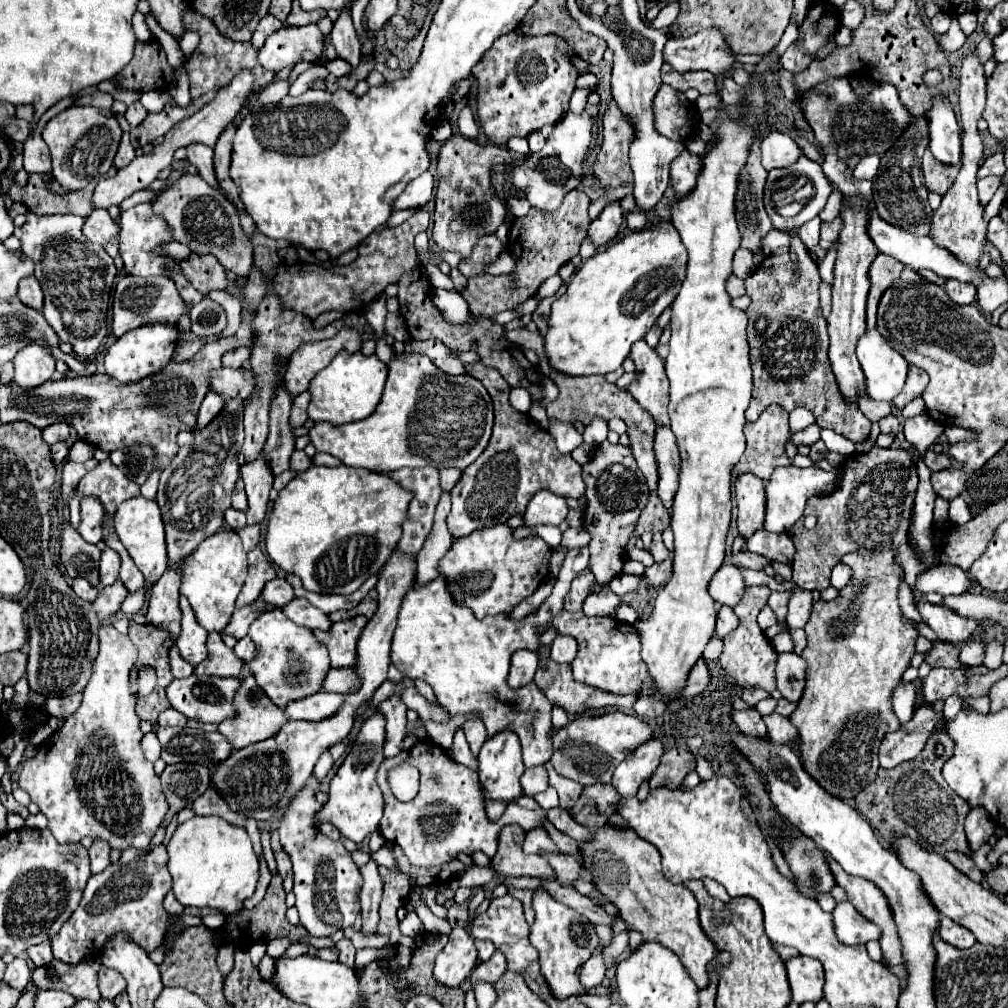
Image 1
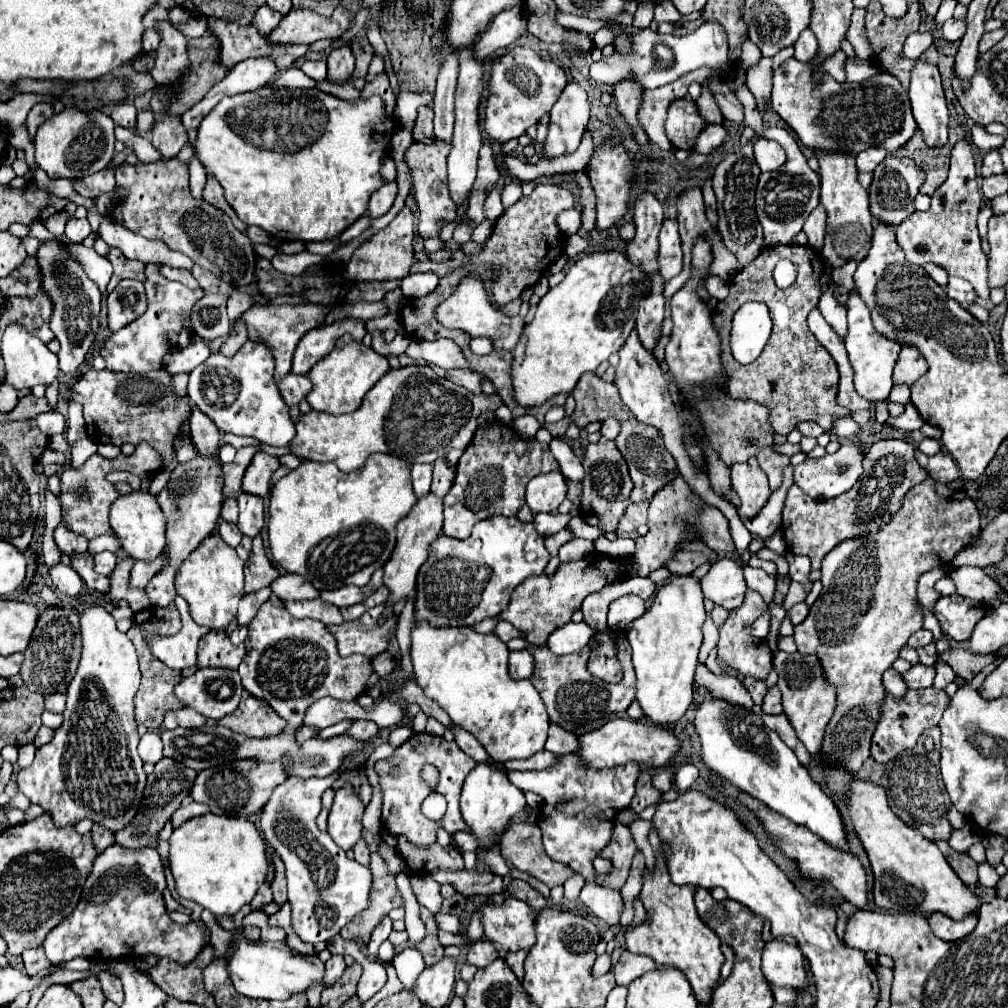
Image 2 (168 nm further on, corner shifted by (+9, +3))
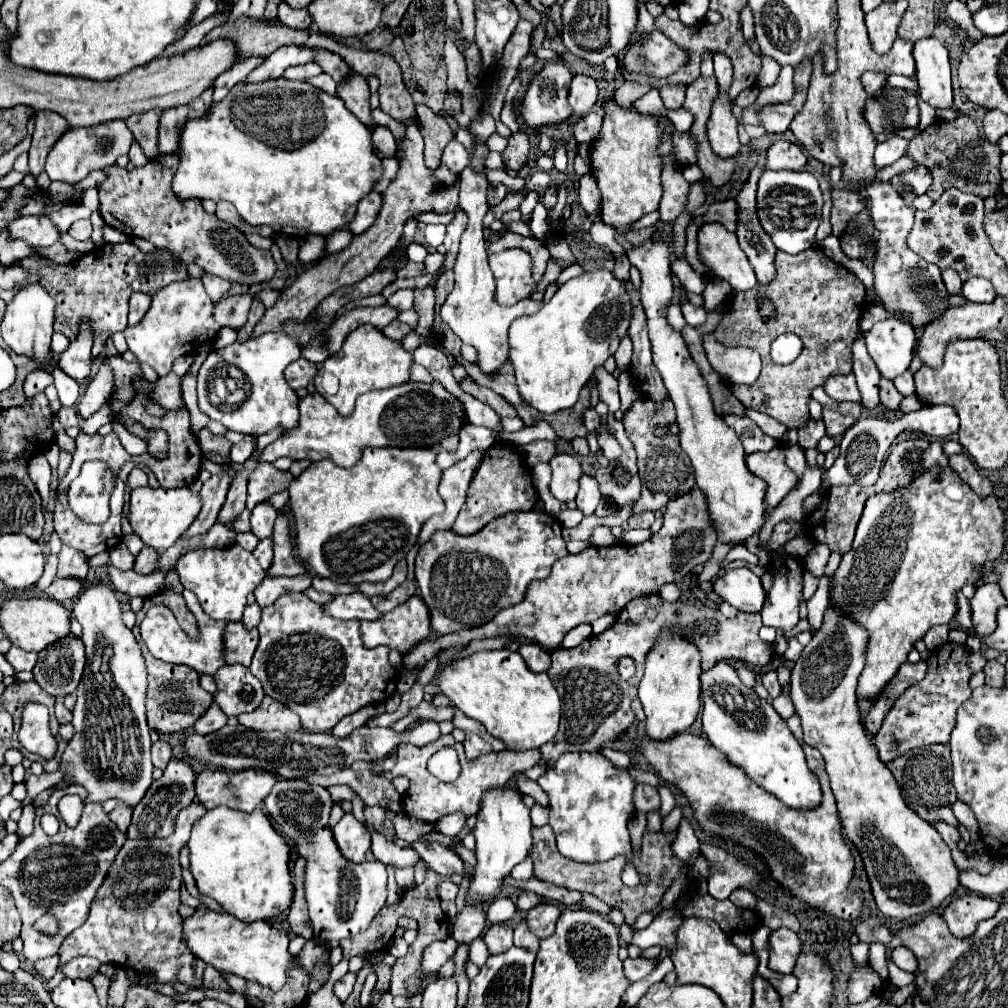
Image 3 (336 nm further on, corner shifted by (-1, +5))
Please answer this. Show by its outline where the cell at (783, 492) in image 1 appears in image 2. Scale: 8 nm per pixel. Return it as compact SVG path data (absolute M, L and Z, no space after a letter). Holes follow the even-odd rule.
M861 438L845 440L845 442L841 442L841 448L835 454L825 454L823 458L809 458L803 464L795 466L795 484L805 494L809 494L813 500L835 498L835 496L851 490L857 484L857 480L863 474L863 458L865 458L863 440Z

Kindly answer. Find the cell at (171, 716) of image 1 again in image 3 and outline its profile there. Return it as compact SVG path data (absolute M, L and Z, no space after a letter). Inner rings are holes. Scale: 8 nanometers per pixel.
M213 702L209 706L209 710L205 714L201 714L197 718L197 722L193 724L193 730L197 734L209 734L209 732L217 732L219 728L223 728L227 724L227 716L221 712L221 708Z

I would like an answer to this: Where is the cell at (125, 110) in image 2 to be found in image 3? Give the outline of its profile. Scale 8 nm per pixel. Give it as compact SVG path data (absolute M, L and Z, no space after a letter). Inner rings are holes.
M145 112L145 116L129 116L129 120L125 120L129 130L133 132L135 140L143 146L145 154L149 158L157 156L157 128L159 128L159 116L157 112Z

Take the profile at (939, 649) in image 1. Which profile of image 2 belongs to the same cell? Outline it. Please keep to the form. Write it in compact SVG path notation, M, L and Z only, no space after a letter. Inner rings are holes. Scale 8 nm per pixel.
M953 648L949 652L943 652L943 654L939 654L939 658L945 660L957 672L957 676L961 676L963 680L973 680L987 664L991 664L995 660L995 656L991 656L991 654L979 656L969 650L963 650L963 648Z

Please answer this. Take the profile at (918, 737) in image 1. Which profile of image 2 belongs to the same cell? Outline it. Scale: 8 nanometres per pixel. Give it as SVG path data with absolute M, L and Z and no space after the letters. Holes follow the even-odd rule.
M933 686L921 688L921 690L907 690L907 694L903 698L893 698L891 694L885 694L881 718L879 718L873 738L871 738L871 756L877 762L889 762L891 758L895 758L895 754L913 748L917 738L923 734L923 730L939 724L941 714L949 706L949 702L951 702L951 698L947 696L947 692L935 690Z

